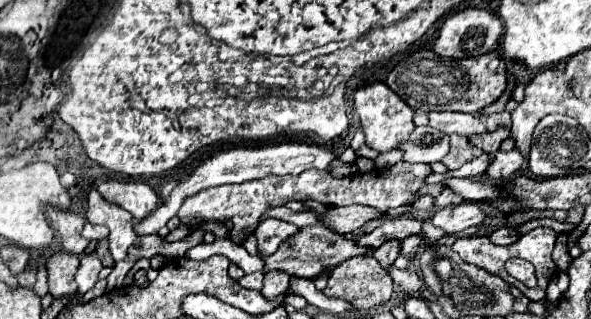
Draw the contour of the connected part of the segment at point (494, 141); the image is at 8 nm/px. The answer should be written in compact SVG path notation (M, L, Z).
M499 127L495 133L485 133L485 135L473 135L469 139L473 139L473 143L477 143L483 151L489 151L489 153L495 153L501 145L503 139L509 137L509 129L503 129Z

